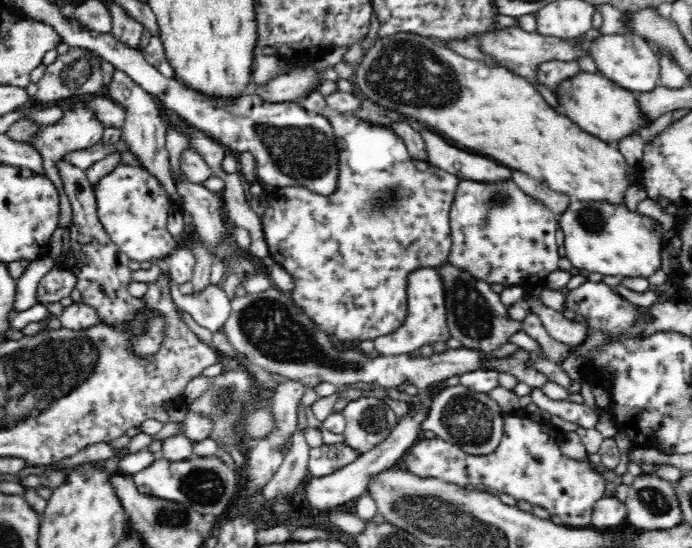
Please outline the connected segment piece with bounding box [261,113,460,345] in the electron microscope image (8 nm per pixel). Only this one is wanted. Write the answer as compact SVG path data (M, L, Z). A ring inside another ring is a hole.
M338 113L327 117L333 128L337 148L339 150L339 176L338 190L330 196L314 194L300 186L280 188L276 187L267 194L267 207L261 216L262 229L266 244L269 248L269 256L292 277L294 286L288 295L293 303L303 310L303 313L326 336L342 345L354 340L370 341L376 337L394 332L404 322L407 313L407 280L411 272L424 267L442 266L451 251L451 227L449 225L449 212L454 202L455 192L460 180L457 176L431 165L429 162L414 160L405 147L404 141L394 132L394 129L368 123L354 113Z

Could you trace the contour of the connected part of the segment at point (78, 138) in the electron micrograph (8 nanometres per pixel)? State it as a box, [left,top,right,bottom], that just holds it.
[31,106,106,230]

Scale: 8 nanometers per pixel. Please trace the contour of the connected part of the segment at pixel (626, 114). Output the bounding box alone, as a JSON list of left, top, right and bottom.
[558,72,651,146]

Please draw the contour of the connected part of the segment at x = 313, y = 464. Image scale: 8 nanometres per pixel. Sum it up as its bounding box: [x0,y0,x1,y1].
[308,442,360,478]

